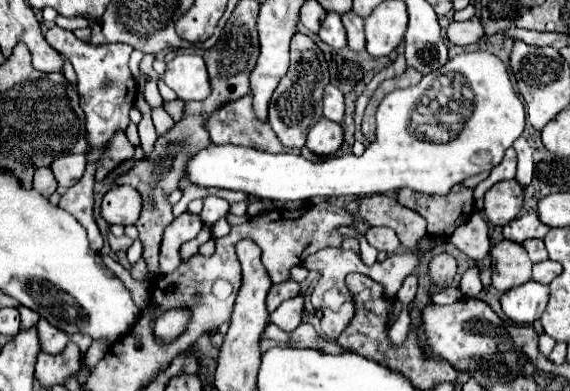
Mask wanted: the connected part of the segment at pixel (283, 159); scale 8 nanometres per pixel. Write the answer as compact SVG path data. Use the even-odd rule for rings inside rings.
M474 51L474 53L460 53L452 57L438 73L430 73L422 77L422 81L416 87L410 89L398 89L388 93L376 113L376 141L366 147L362 157L356 157L352 153L348 155L336 155L322 159L318 163L304 159L302 155L294 153L264 153L256 149L242 149L240 145L210 145L208 149L202 149L194 159L188 161L188 179L192 183L204 185L204 187L218 187L218 189L236 189L244 193L252 193L260 199L276 199L276 201L308 201L314 197L340 197L340 195L354 195L354 197L368 197L376 193L388 193L402 187L410 187L414 191L426 193L426 195L446 195L456 183L462 183L464 179L490 171L496 167L504 151L522 135L524 131L524 105L514 91L514 85L510 81L506 63L502 63L496 55ZM412 133L428 135L428 139L418 141Z

